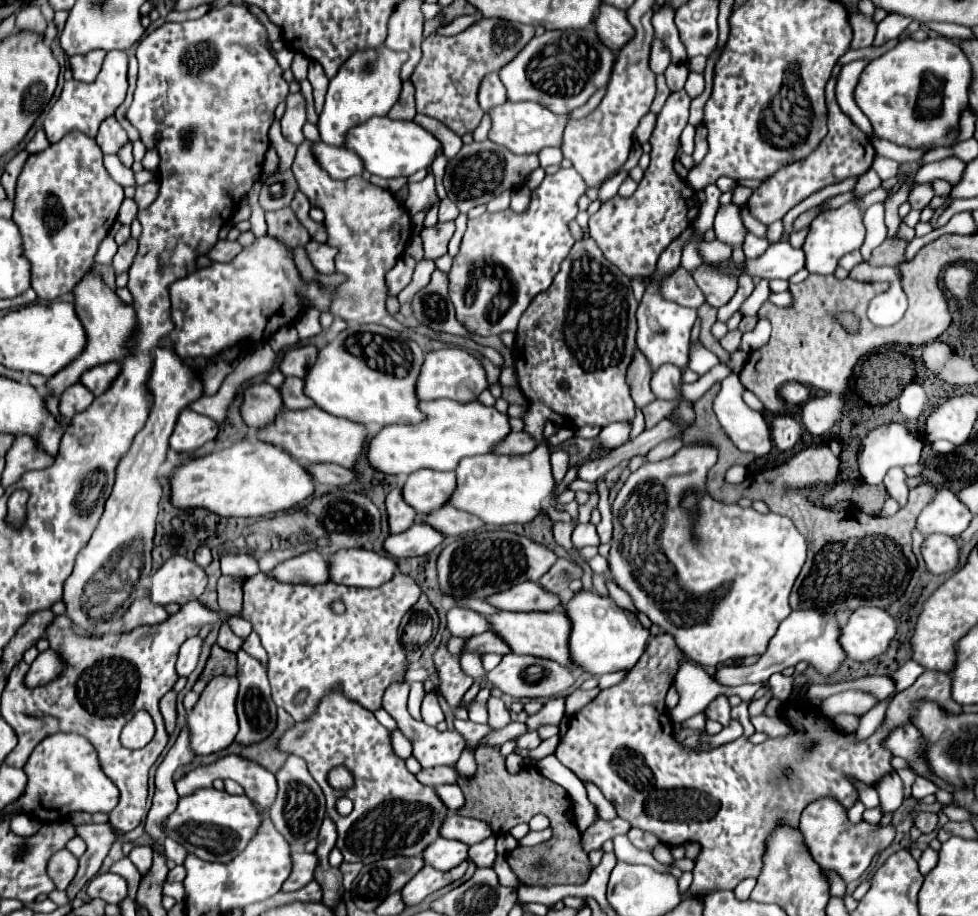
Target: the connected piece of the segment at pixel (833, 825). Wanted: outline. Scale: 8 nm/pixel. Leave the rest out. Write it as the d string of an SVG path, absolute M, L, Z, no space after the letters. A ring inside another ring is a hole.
M816 799L810 803L800 817L800 831L806 837L806 843L812 851L812 857L816 863L826 871L838 871L846 883L860 879L860 875L870 867L870 861L874 855L890 847L890 843L896 837L894 825L874 825L868 821L850 823L848 809L842 807L836 799Z

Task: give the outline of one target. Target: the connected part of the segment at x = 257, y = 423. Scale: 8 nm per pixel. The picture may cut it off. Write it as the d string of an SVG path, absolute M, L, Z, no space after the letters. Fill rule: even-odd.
M260 383L260 385L250 385L244 391L242 417L252 431L258 431L260 427L268 427L270 423L274 423L274 419L282 411L284 411L282 395L276 387Z

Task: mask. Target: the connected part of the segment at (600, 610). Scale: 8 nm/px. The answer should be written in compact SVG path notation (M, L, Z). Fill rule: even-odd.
M580 591L568 603L564 603L564 609L572 619L572 661L580 665L586 673L600 677L614 671L628 671L646 651L650 631L642 627L642 623L632 611L618 607L610 597L600 597L592 591Z

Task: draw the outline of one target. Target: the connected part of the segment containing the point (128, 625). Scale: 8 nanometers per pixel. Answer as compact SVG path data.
M146 595L130 605L130 609L124 615L124 625L120 627L120 631L130 631L138 625L156 625L166 619L168 615L164 607L158 607L158 603L150 603L150 595Z

